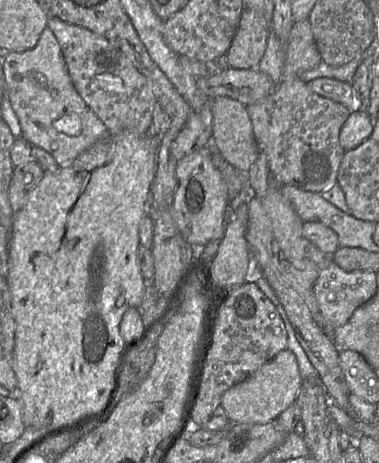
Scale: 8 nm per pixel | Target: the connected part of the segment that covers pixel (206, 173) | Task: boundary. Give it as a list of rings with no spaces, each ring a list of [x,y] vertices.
[[[200,149],[176,163],[176,189],[172,203],[175,223],[184,239],[194,248],[222,240],[226,229],[227,186],[214,166],[208,149]]]

